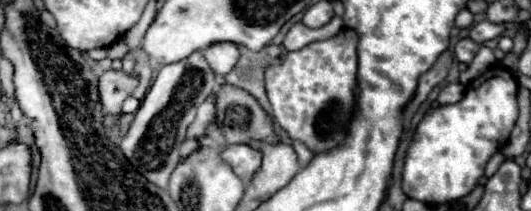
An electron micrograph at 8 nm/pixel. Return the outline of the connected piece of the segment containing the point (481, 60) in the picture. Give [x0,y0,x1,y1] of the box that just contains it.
[459,46,497,86]

